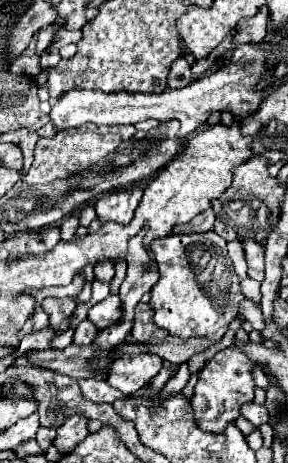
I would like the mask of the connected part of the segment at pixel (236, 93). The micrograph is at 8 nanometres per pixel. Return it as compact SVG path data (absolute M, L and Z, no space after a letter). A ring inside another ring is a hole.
M244 44L234 50L238 54L238 62L232 62L218 72L204 76L196 82L192 82L186 88L170 90L162 94L106 94L100 90L74 90L60 96L60 100L50 110L50 122L56 126L58 132L70 130L74 126L82 126L88 122L94 124L136 124L146 118L156 120L170 120L178 118L182 122L181 137L187 138L200 124L206 122L206 118L216 110L228 110L232 116L246 118L254 114L264 98L264 92L256 92L254 86L260 82L260 76L268 76L270 68L264 62L264 52L254 44Z

